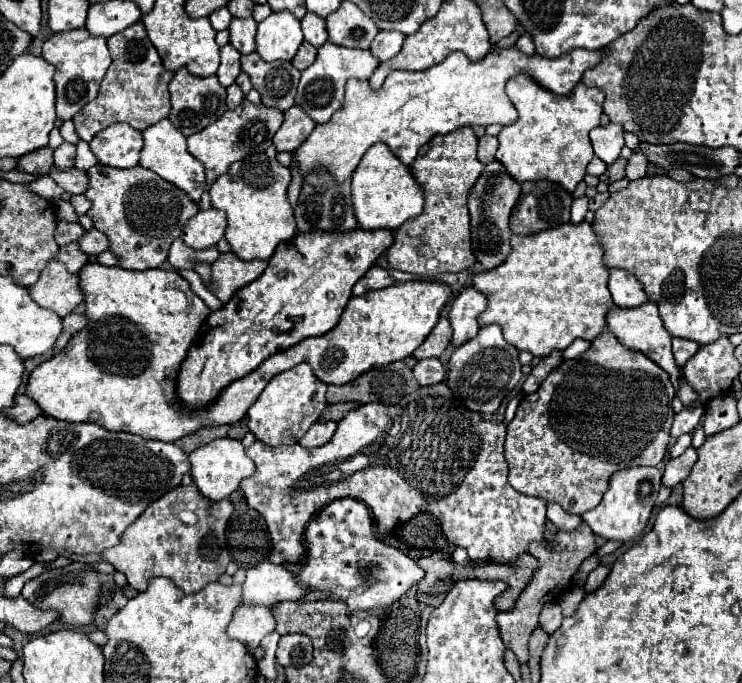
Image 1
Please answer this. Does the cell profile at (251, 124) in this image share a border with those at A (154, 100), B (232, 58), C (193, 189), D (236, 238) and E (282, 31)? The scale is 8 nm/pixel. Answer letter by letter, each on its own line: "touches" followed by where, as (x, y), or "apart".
A: apart
B: apart
C: touches (196, 159)
D: touches (238, 161)
E: apart

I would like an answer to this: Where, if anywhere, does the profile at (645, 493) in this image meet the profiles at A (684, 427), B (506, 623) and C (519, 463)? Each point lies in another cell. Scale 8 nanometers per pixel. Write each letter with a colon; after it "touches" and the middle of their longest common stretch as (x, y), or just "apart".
A: apart
B: touches (590, 528)
C: touches (609, 480)

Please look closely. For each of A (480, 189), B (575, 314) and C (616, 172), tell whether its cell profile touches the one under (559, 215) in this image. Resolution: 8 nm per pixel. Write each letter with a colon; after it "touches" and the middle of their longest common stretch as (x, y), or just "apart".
A: touches (513, 208)
B: touches (541, 231)
C: apart

